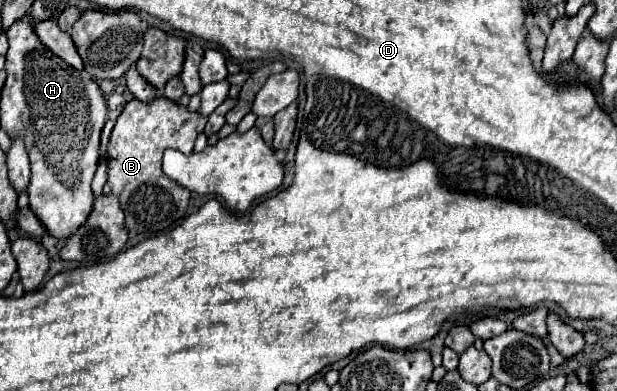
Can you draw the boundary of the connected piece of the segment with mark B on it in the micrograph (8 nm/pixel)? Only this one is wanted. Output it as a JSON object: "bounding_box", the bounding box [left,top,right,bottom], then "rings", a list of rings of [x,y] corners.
{"bounding_box":[103,96,205,232],"rings":[[[163,96],[151,102],[131,100],[125,104],[113,126],[107,148],[109,180],[103,188],[103,194],[115,194],[119,198],[121,210],[125,212],[127,228],[131,232],[163,232],[173,230],[181,224],[183,216],[187,214],[189,190],[163,174],[161,158],[167,148],[191,154],[195,138],[203,132],[205,122],[205,116],[189,112],[187,106],[179,106]]]}

